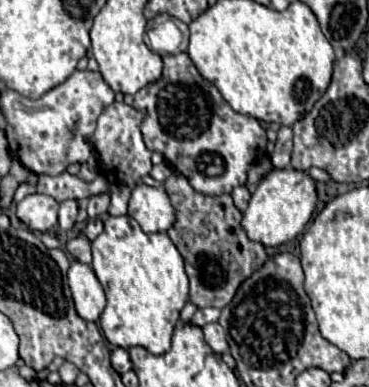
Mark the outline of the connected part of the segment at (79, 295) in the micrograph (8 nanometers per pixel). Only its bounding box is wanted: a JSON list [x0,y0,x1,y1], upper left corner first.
[68,260,106,320]

